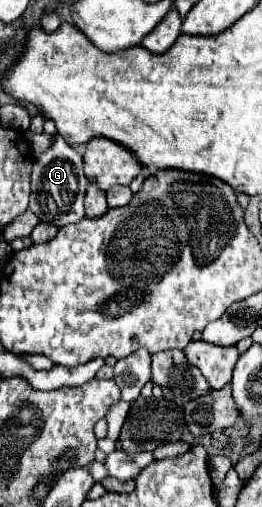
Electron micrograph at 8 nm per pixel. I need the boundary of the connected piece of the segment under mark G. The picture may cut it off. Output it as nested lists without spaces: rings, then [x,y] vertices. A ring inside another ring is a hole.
[[[53,131],[55,135],[55,143],[51,145],[49,151],[41,153],[41,161],[35,159],[33,163],[33,175],[31,175],[31,201],[29,201],[29,209],[43,221],[43,223],[51,223],[55,227],[63,227],[67,223],[77,223],[85,217],[85,207],[83,207],[83,199],[85,199],[85,189],[89,185],[87,175],[83,173],[83,157],[71,147],[67,145],[57,131]],[[47,199],[45,209],[41,207],[41,201]]]

